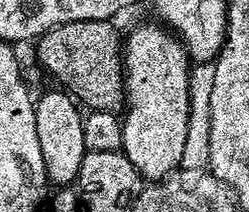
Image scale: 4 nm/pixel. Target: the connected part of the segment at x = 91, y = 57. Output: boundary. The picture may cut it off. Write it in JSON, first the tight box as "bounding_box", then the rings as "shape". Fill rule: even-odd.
{"bounding_box":[36,20,125,114],"shape":[[[112,20],[72,21],[48,29],[36,38],[37,61],[54,77],[58,86],[64,87],[86,110],[111,111],[120,114],[125,105],[125,71],[123,68],[123,37],[117,34]]]}

